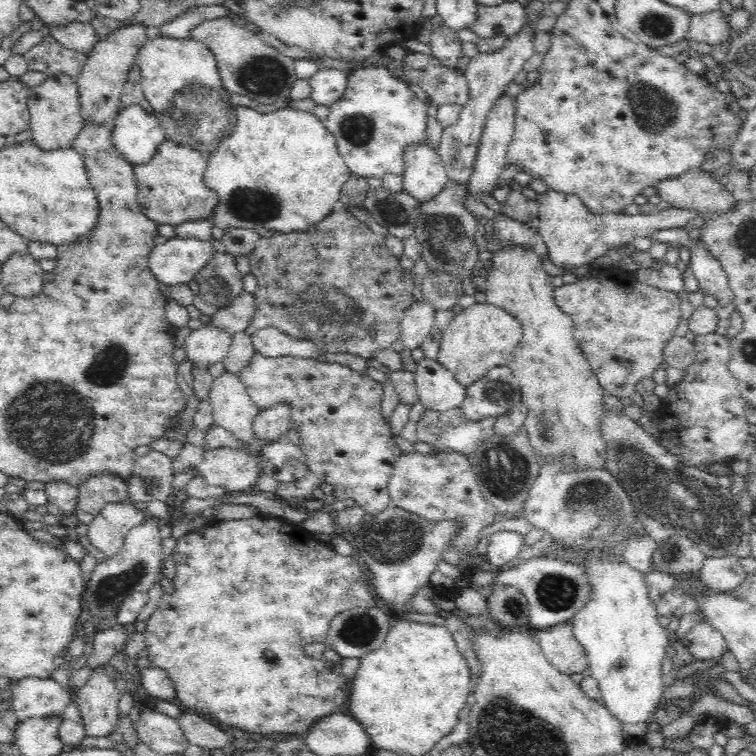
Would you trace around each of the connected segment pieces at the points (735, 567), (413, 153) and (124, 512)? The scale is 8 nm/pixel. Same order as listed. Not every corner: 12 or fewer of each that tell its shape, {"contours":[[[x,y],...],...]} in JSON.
{"contours":[[[737,555],[706,558],[702,582],[714,592],[740,586],[747,575]],[[420,142],[404,152],[404,192],[419,203],[446,186],[438,149]],[[106,504],[88,525],[94,548],[112,557],[147,513]]]}

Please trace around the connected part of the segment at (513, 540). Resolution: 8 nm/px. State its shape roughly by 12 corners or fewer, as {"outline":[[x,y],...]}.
{"outline":[[500,530],[490,537],[488,560],[504,566],[525,545],[518,532]]}

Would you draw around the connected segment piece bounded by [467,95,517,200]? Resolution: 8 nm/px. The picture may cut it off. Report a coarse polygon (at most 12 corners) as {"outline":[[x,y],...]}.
{"outline":[[515,98],[490,109],[467,186],[476,200],[496,190],[515,131]]}

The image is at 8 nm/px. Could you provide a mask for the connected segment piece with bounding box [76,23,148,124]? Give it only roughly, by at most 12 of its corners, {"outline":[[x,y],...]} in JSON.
{"outline":[[146,25],[100,38],[76,78],[85,124],[112,124]]}

